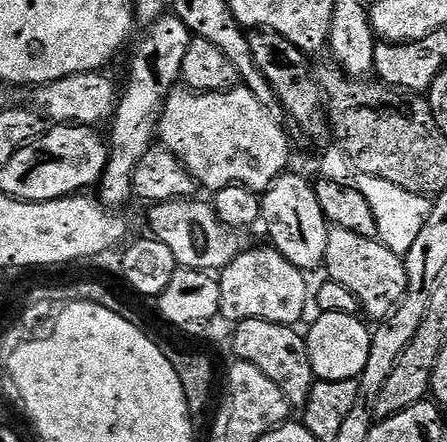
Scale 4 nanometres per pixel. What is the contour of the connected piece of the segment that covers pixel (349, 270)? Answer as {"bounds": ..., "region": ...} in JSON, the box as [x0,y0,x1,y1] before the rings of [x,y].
{"bounds":[324,227,408,322],"region":[[[331,227],[324,272],[329,279],[352,290],[352,294],[356,294],[358,299],[359,309],[363,313],[367,312],[374,322],[385,320],[406,296],[408,274],[405,259],[388,250],[388,246],[384,246],[379,240],[360,238],[360,234],[352,234],[352,230]]]}

